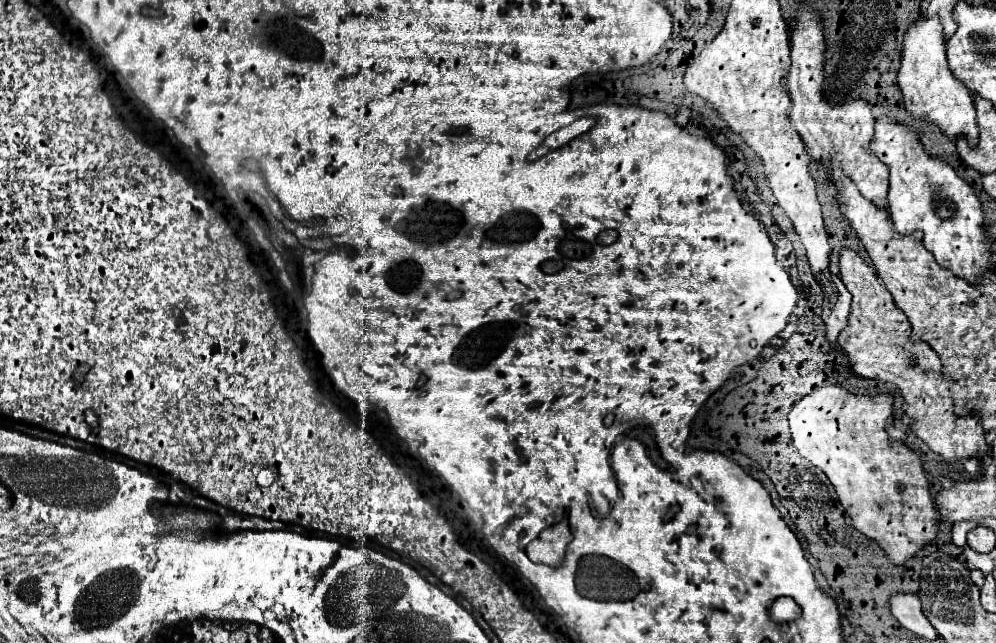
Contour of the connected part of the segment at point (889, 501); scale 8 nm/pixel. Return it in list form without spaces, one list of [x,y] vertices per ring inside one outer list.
[[[824,386],[816,388],[810,396],[796,402],[788,420],[792,442],[798,448],[800,456],[810,460],[828,476],[854,528],[860,530],[866,538],[874,540],[892,564],[902,566],[908,558],[916,556],[918,550],[936,540],[940,532],[940,514],[936,512],[936,506],[932,502],[928,480],[924,476],[924,468],[918,454],[906,448],[904,444],[890,444],[888,440],[886,428],[892,424],[892,416],[894,412],[890,394],[856,396],[842,386]]]

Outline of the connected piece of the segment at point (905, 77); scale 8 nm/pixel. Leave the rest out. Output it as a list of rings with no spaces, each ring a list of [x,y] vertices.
[[[920,14],[918,22],[912,24],[910,30],[906,32],[902,66],[898,70],[898,86],[904,96],[904,108],[916,120],[934,124],[952,142],[956,142],[962,136],[966,138],[970,148],[976,148],[978,124],[976,124],[974,102],[970,98],[970,92],[964,88],[964,84],[960,84],[960,80],[952,80],[952,72],[948,72],[944,34],[938,18],[926,18]]]

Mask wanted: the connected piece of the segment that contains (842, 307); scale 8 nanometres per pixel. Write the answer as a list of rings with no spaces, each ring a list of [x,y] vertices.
[[[830,274],[834,288],[838,290],[838,300],[834,304],[834,308],[824,306],[824,314],[822,320],[826,324],[826,340],[830,342],[830,346],[838,352],[842,352],[840,344],[838,344],[838,336],[840,336],[840,328],[846,326],[848,322],[848,314],[850,314],[850,292],[846,290],[846,286],[842,284],[842,280],[836,274]]]

